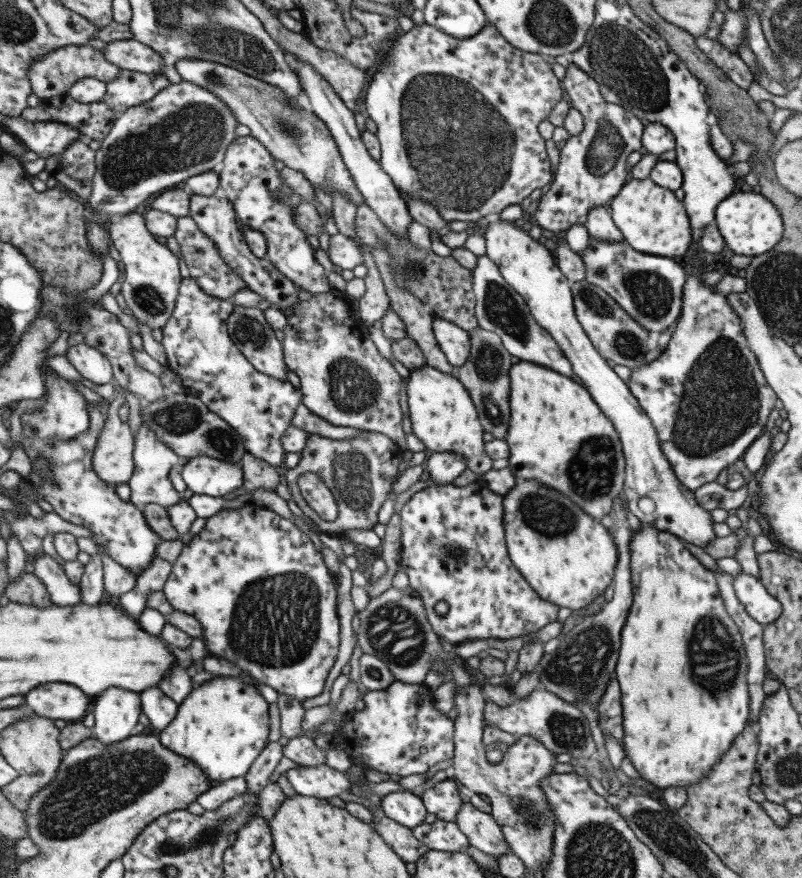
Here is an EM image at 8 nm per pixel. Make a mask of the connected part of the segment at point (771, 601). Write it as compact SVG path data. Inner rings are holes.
M741 571L732 577L732 587L746 613L760 625L773 622L781 614L779 601L765 590L757 577Z

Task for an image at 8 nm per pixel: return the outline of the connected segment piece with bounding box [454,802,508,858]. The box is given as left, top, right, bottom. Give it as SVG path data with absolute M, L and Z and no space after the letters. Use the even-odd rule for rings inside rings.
M463 802L454 823L466 836L468 844L495 858L508 851L499 825L491 814L476 810L469 802Z

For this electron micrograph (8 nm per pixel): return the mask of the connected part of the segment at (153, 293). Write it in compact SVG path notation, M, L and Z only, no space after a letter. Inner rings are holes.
M136 211L125 216L112 216L108 220L107 231L121 261L121 265L119 266L121 269L120 294L125 299L126 312L151 330L163 329L163 326L167 323L169 317L171 317L181 282L177 258L165 245L157 243L156 239L153 238L153 234L145 228L142 215L139 215Z

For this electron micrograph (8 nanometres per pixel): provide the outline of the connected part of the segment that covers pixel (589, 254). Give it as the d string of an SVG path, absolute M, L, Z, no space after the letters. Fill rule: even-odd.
M590 236L581 254L584 280L603 290L647 332L673 330L681 310L681 289L685 283L682 266L672 259L642 254L625 241L602 241Z

